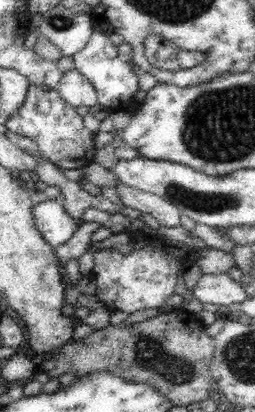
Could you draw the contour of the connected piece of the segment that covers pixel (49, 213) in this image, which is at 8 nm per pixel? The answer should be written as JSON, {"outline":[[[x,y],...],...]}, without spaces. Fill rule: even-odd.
{"outline":[[[48,199],[33,207],[34,222],[49,245],[65,244],[76,232],[75,219],[65,211],[61,200]]]}

